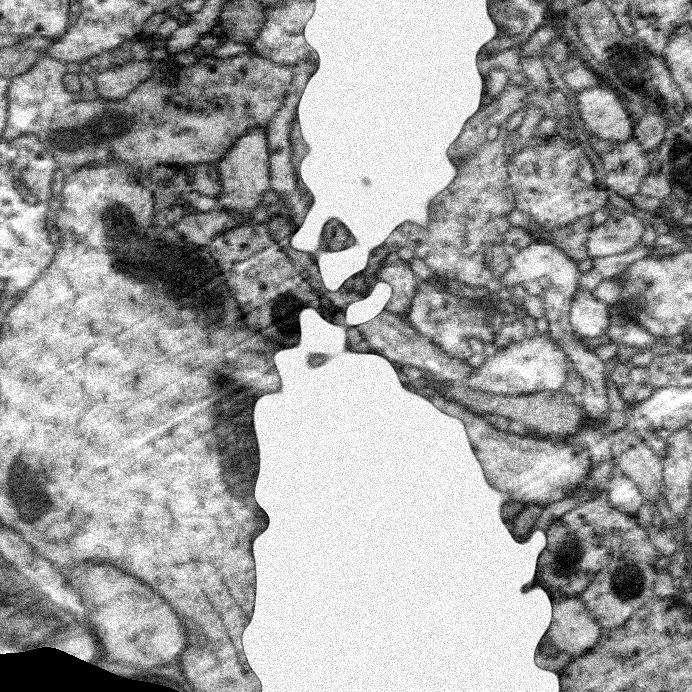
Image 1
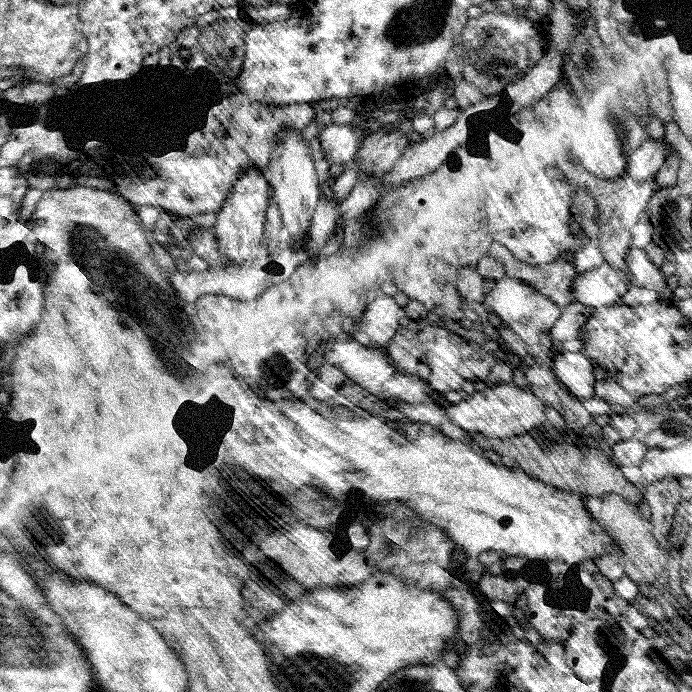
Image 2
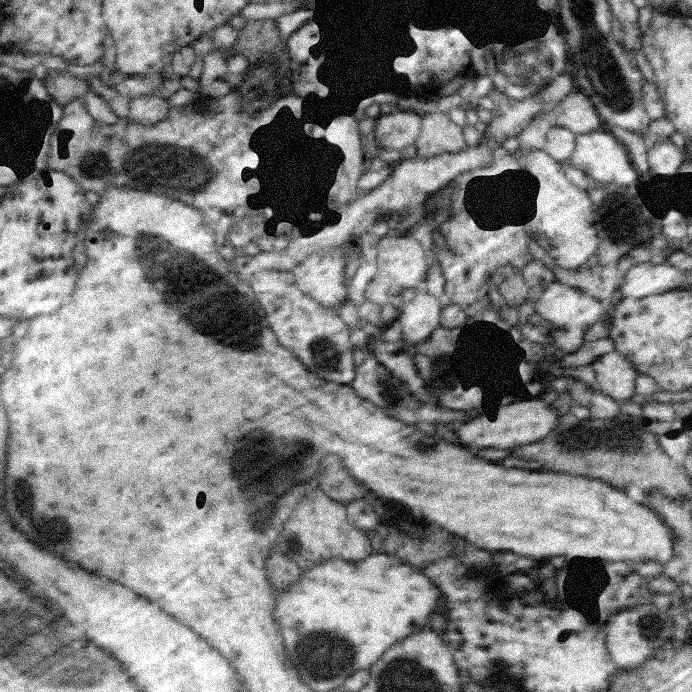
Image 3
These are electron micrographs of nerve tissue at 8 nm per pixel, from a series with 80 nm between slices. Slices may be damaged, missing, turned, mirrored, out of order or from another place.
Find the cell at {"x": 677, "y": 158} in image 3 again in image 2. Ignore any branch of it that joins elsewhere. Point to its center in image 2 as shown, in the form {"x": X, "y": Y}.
{"x": 645, "y": 161}

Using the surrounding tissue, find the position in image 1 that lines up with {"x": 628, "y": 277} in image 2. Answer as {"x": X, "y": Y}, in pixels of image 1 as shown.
{"x": 650, "y": 223}

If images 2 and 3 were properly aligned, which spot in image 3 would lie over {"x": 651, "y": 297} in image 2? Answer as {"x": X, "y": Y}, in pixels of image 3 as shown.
{"x": 690, "y": 291}

